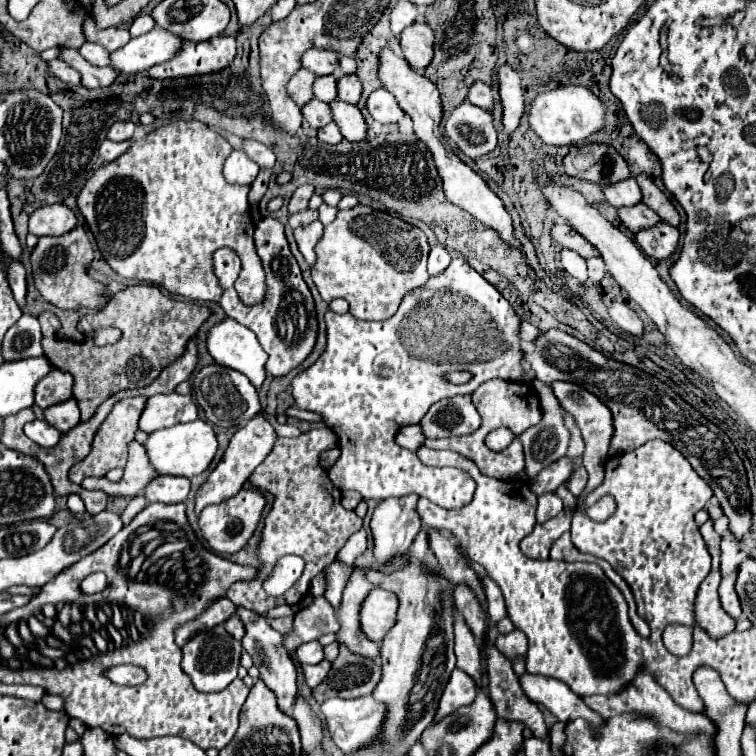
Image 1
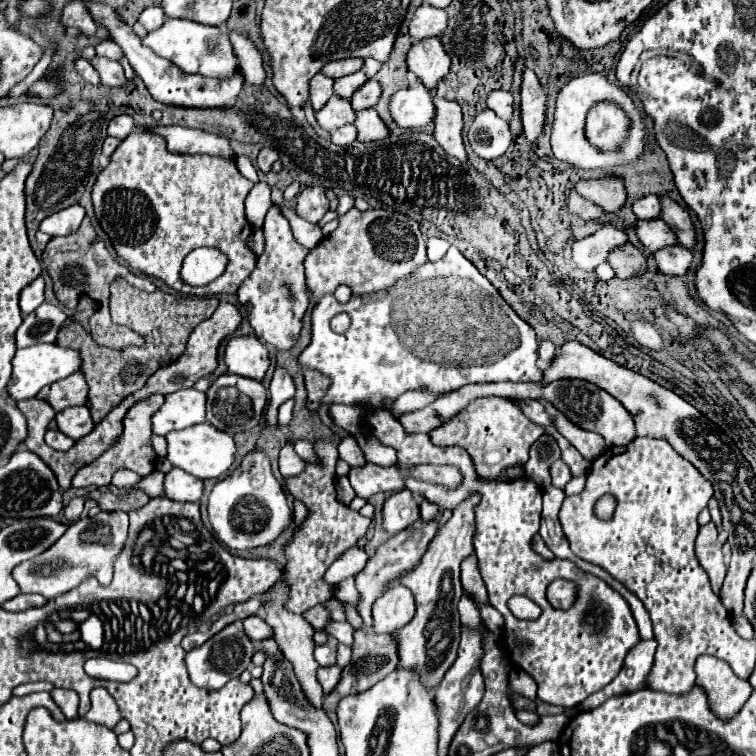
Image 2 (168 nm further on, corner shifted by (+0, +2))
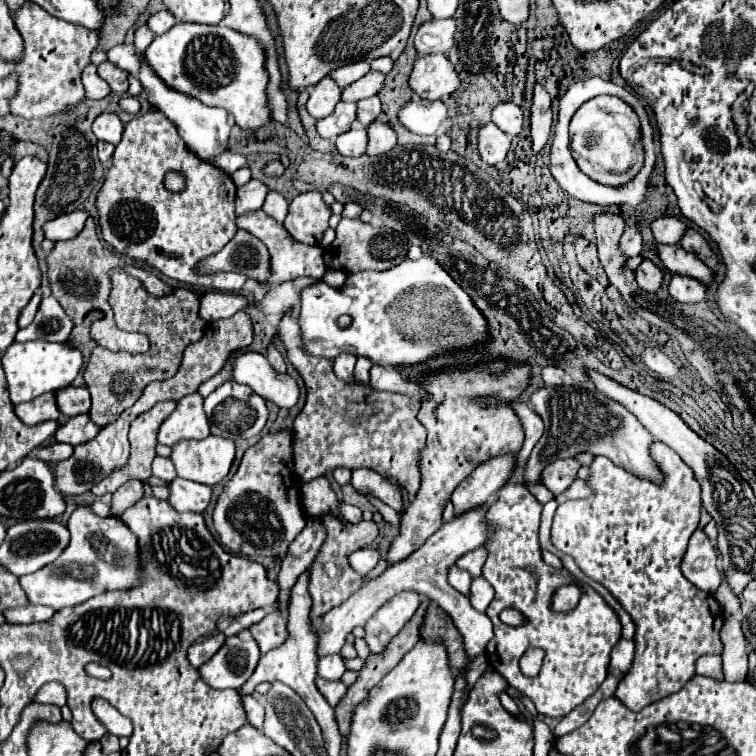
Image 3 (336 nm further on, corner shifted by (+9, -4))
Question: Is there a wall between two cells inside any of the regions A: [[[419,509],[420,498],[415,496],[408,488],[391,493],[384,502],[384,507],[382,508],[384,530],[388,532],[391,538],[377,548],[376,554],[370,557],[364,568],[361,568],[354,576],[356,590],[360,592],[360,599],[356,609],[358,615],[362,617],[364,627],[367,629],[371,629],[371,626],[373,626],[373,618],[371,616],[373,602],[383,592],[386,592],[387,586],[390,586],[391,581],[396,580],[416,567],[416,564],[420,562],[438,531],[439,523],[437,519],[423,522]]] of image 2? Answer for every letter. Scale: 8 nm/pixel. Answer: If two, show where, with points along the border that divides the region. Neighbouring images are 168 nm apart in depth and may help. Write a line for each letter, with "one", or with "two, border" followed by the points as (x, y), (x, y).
A: two, border (420, 519), (417, 519), (391, 537)

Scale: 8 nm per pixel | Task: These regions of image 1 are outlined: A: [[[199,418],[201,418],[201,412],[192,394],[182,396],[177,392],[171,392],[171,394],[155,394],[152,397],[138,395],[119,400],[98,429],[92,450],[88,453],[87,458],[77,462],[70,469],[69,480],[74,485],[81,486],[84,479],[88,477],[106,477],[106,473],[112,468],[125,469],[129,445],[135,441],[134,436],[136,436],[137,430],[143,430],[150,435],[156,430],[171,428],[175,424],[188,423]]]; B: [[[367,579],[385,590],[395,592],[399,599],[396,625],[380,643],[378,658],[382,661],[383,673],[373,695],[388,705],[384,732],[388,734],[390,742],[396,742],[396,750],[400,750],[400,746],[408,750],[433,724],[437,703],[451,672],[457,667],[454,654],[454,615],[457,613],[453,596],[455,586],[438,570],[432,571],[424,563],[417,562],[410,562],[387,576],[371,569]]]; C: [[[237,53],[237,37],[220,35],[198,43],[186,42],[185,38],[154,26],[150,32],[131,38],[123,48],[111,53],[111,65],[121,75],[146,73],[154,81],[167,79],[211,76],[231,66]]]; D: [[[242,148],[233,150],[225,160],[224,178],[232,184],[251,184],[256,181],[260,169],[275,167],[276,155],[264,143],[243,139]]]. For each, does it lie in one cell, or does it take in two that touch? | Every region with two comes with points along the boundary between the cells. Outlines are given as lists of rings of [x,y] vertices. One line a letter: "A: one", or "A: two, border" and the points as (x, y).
A: two, border (148, 397), (138, 418), (139, 429)
B: one
C: two, border (186, 42), (172, 59), (149, 65), (143, 71)
D: two, border (240, 149), (251, 158), (261, 168)

